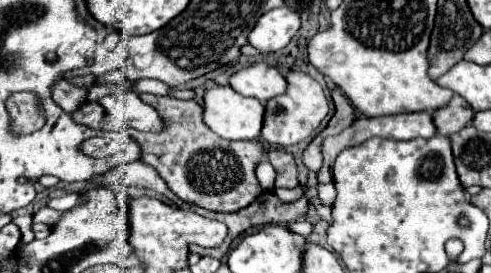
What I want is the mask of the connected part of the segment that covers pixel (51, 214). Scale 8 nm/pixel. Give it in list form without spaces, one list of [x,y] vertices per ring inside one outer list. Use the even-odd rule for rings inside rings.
[[[44,207],[40,209],[36,215],[34,215],[34,223],[46,223],[48,227],[56,227],[58,221],[62,219],[64,211],[56,211],[56,209],[50,209],[50,207]]]

